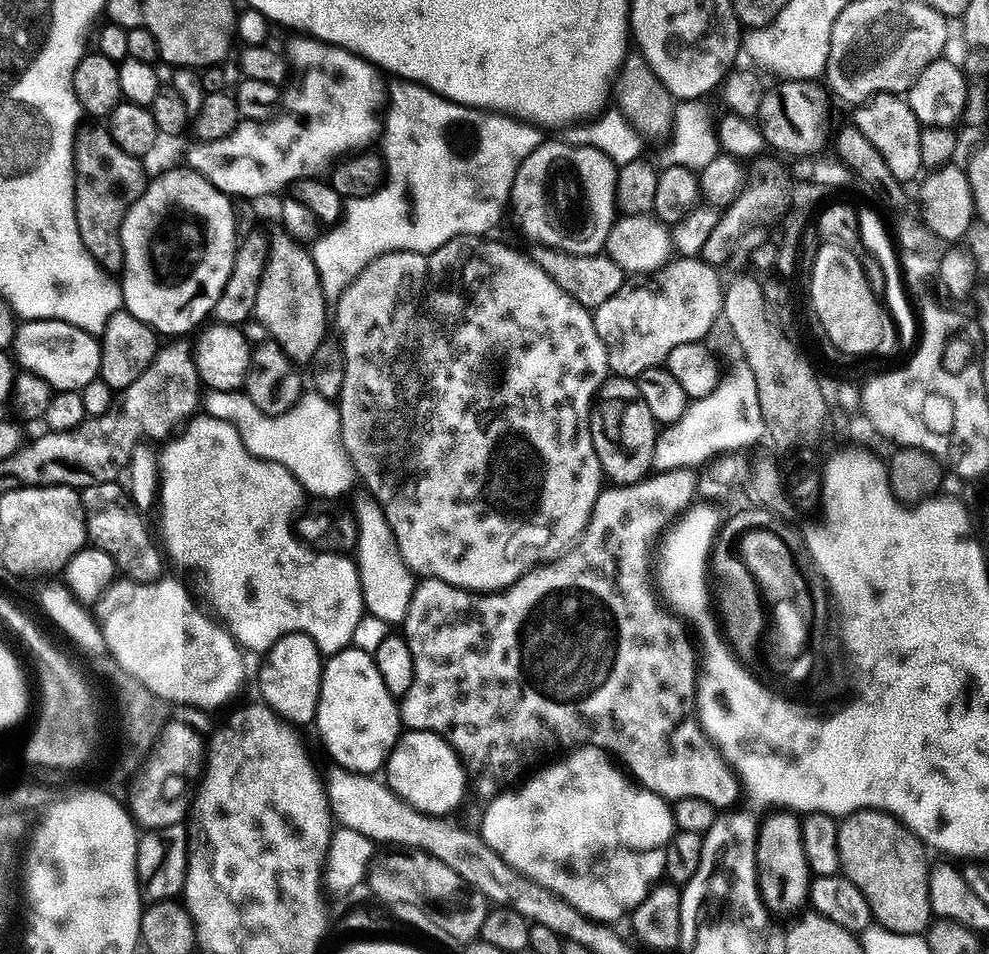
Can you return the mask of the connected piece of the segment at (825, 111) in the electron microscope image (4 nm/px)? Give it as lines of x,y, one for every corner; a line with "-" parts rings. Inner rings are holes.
786,80
777,83
777,88
769,87
762,98
760,110
758,113
758,127
764,133
764,142
769,149
783,154
788,158
799,158
801,156
815,157
824,147
829,147
830,134
828,131
832,128
832,104
830,92
823,83
815,80

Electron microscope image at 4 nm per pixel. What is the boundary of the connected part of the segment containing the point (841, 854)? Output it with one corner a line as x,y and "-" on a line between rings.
864,808
843,817
836,837
840,872
861,891
869,904
871,919
894,934
927,933
934,917
928,893
930,859
926,845
895,816
876,808

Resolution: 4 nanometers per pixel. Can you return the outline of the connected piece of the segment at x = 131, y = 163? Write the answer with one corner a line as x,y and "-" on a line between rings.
92,122
92,125
81,127
76,133
76,144
72,148
72,154
76,162
76,217
78,218
78,234
82,234
82,246
86,246
86,250
94,258
94,262
98,262
108,272
113,274
119,273
124,267
124,251
122,250
122,222
126,218
126,214
130,210
130,206
134,206
134,202
138,202
138,198
142,195
148,186
150,179
149,173
144,173
141,157
126,154
126,150
122,150
122,146
118,146
118,142
114,142
114,138
110,135
107,127

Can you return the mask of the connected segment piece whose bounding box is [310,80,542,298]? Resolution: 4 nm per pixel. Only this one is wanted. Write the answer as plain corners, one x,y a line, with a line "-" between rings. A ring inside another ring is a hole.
400,80
396,85
391,85
390,99
386,104
386,115
382,120
382,144
384,140
384,152
382,159
386,169
386,181
382,187
377,189
369,197
354,197
345,199
342,204
342,222
327,229
325,234
311,245
312,261
318,270
318,278
322,282
322,290
325,297
339,298
345,290
350,287
362,272
366,270
368,264
372,264
382,254
387,252
414,252
417,254
427,254
433,252
435,248
441,248
446,242
450,242
459,236
484,236
500,219
504,216
504,208
509,207
512,195
512,183
516,177
518,166
528,155
534,151
542,142
542,132
537,125
529,124
525,121
516,119
515,116
506,116
499,112
490,112
482,108
468,108
464,104
456,104
444,96
431,92
429,88
424,88
420,84
410,80

